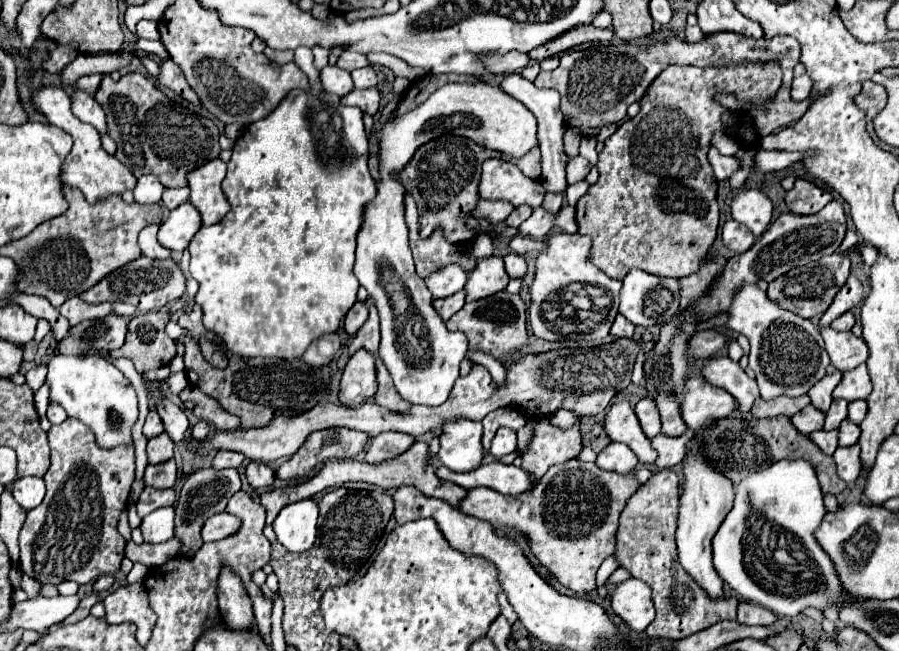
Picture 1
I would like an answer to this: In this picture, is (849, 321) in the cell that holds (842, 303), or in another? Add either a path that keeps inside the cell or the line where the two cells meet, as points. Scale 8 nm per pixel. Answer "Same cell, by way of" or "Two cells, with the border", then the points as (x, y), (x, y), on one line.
Two cells, with the border (831, 327), (835, 318), (851, 311)

